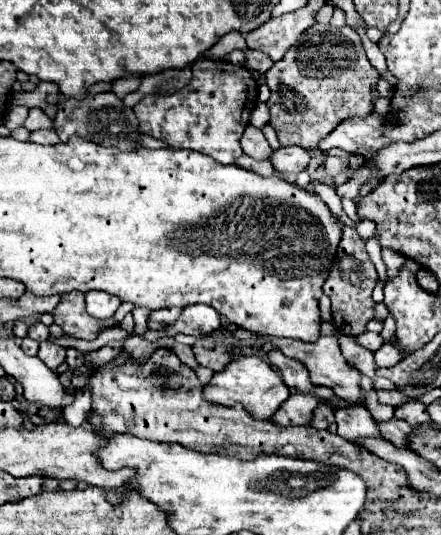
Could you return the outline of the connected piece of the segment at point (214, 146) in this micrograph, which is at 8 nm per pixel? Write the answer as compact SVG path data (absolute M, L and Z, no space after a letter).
M196 60L192 64L192 80L186 88L172 96L148 94L134 112L140 120L140 130L148 136L164 140L172 148L194 150L212 156L220 164L234 164L242 156L240 138L248 126L252 108L256 106L258 86L244 66L214 60Z

